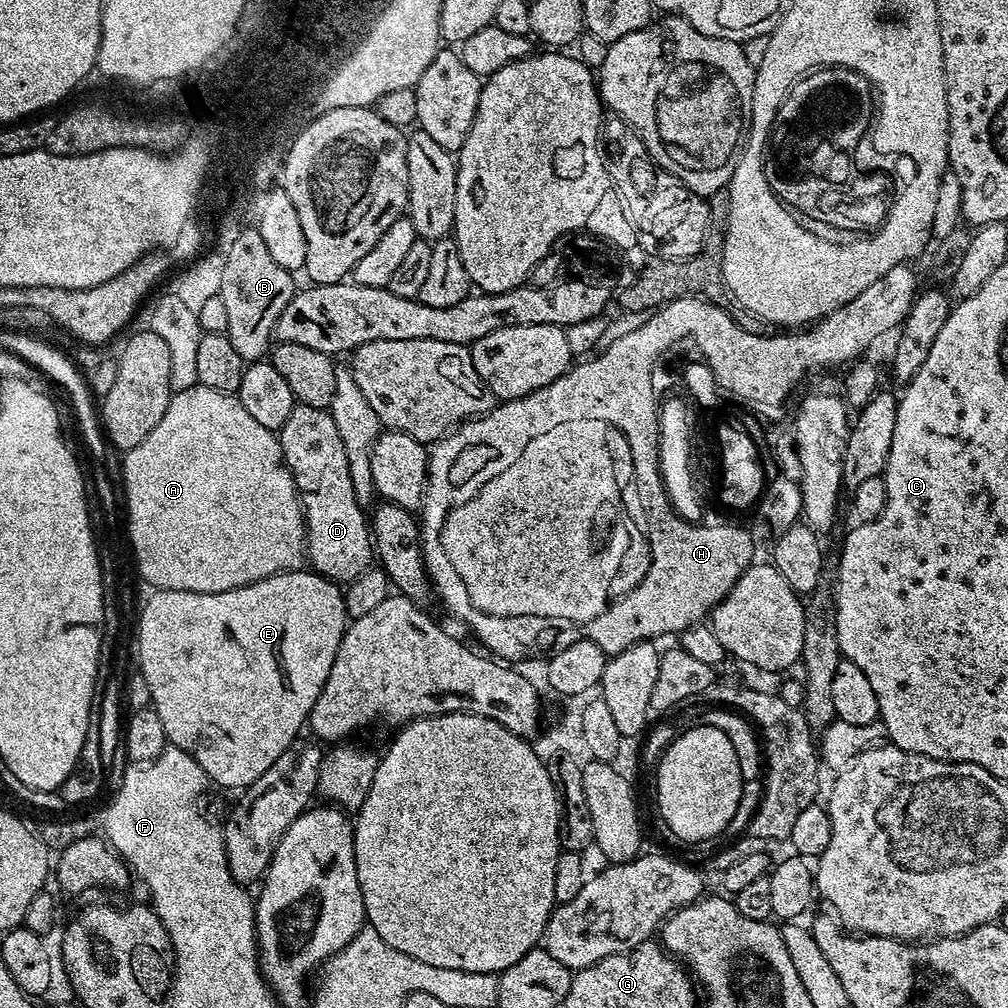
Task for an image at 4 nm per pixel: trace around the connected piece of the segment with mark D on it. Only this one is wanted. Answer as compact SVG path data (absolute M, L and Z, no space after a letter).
M297 403L293 407L290 418L283 428L279 429L278 436L284 450L284 463L296 482L297 489L302 490L302 507L304 523L306 525L306 556L317 560L329 577L349 576L355 578L369 567L372 556L372 540L374 532L370 527L369 517L364 516L360 509L360 500L356 497L356 484L352 481L352 464L348 461L348 452L344 449L345 439L340 435L340 425L337 417L328 413L329 409L315 404Z

